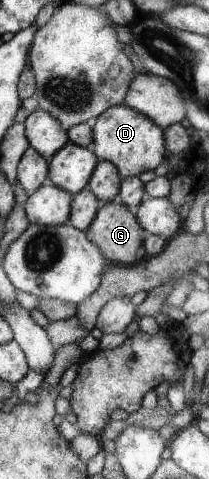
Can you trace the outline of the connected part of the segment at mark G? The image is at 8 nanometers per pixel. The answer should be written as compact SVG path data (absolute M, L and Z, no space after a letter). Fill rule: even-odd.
M106 202L87 230L107 259L115 264L136 265L144 259L143 227L128 207L119 202Z

